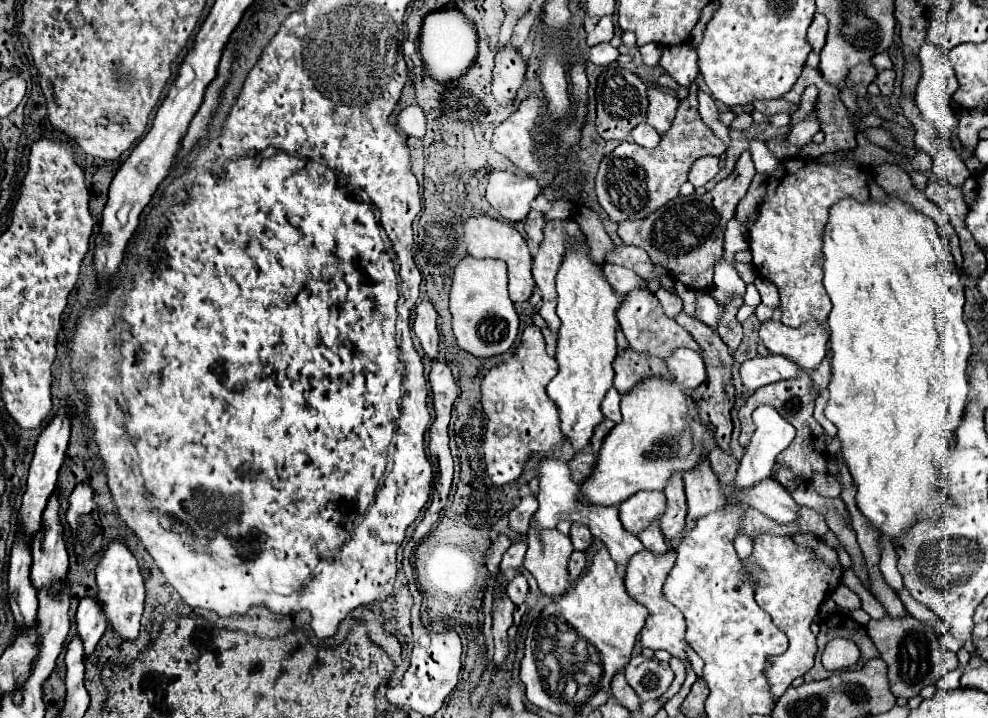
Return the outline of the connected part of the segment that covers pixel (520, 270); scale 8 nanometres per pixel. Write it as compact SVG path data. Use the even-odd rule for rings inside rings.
M486 215L470 217L470 219L464 221L464 243L466 243L468 255L472 255L472 257L498 257L498 259L506 261L506 265L508 265L508 293L510 293L510 299L514 303L528 301L528 297L532 295L532 291L536 287L534 279L532 279L532 273L530 273L532 255L528 251L526 239L510 223L504 223L504 221L486 217Z

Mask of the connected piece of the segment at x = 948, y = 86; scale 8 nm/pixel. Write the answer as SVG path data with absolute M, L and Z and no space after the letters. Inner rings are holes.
M924 43L920 47L918 57L920 57L920 63L922 63L922 79L920 79L918 87L916 87L914 103L920 109L920 115L924 117L924 121L934 125L942 139L948 139L948 137L952 137L952 133L956 131L956 125L958 125L956 115L954 115L954 111L950 107L952 93L958 89L958 79L954 75L954 67L950 65L948 57L932 43Z

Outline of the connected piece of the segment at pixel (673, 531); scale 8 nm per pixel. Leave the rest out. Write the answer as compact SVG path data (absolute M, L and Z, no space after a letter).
M674 473L668 487L664 489L668 509L660 519L662 533L666 539L676 539L684 531L684 519L686 519L686 495L684 495L684 481L680 473Z

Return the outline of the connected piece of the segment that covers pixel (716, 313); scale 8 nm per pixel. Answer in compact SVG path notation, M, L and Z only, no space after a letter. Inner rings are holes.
M696 291L696 317L706 325L716 327L720 315L722 315L722 309L718 307L718 303L708 293Z

